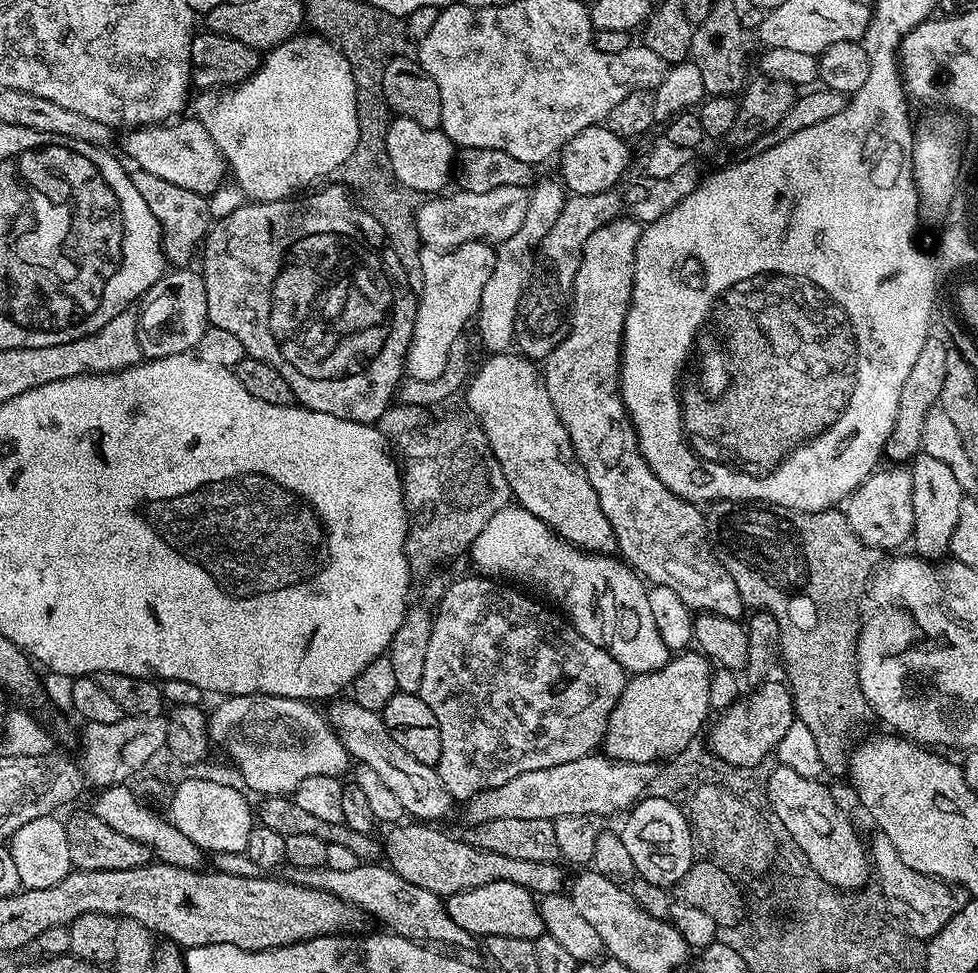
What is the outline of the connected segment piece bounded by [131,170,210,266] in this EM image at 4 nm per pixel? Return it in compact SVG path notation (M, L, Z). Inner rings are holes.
M136 170L131 173L134 187L146 206L150 206L150 214L160 223L160 241L164 247L164 258L172 266L188 266L193 262L192 255L197 255L203 245L204 238L210 227L209 197L194 194L194 190L184 190L182 186L174 186L174 182L166 182L154 174Z

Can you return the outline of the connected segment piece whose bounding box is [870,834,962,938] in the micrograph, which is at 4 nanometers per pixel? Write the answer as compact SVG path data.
M876 834L871 838L871 846L875 849L876 862L880 867L881 879L884 879L884 889L888 893L888 899L892 902L892 907L896 913L902 917L909 927L911 936L917 938L930 938L954 918L954 914L960 909L961 897L955 896L953 885L946 880L940 880L936 876L927 876L918 870L910 870L906 862L898 855L898 850L894 850L894 842L882 834Z

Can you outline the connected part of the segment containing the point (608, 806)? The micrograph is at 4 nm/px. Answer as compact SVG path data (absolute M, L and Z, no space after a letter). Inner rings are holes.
M603 754L583 756L574 762L562 762L560 766L518 774L518 778L510 778L510 782L502 782L502 786L479 792L463 805L464 816L468 819L469 825L490 822L494 818L542 818L553 821L566 818L566 814L590 814L607 818L615 812L627 813L651 789L657 771L656 764L613 760L612 757Z

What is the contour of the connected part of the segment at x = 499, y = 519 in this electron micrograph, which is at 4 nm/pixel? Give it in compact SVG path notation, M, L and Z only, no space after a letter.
M509 506L498 510L482 526L482 534L474 538L470 549L472 564L477 573L489 578L499 577L501 572L504 577L512 582L525 580L533 584L540 592L545 592L552 600L557 600L559 611L563 613L569 624L599 648L605 648L607 652L619 662L627 673L650 673L668 664L671 659L671 651L663 642L648 603L648 591L645 581L623 559L612 554L599 552L585 552L582 548L576 548L568 540L562 539L549 524L534 518L534 514L527 512L519 506Z

